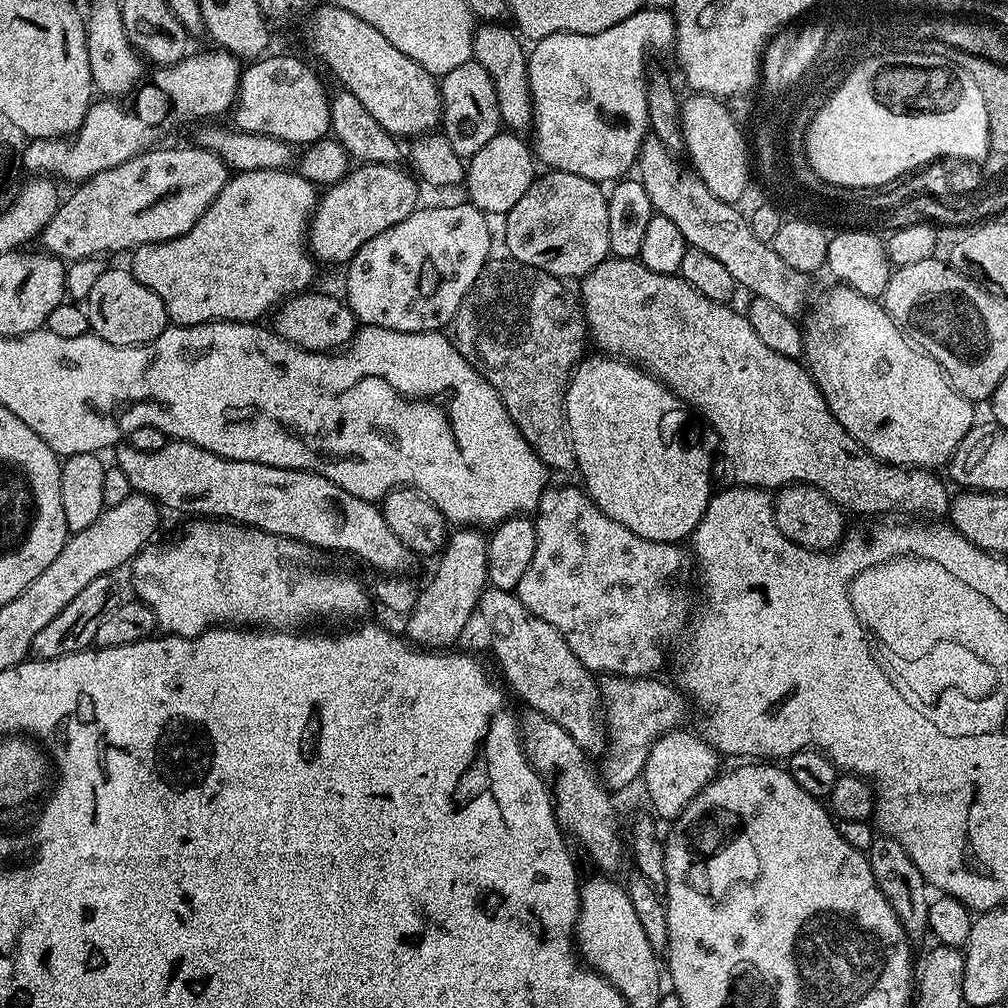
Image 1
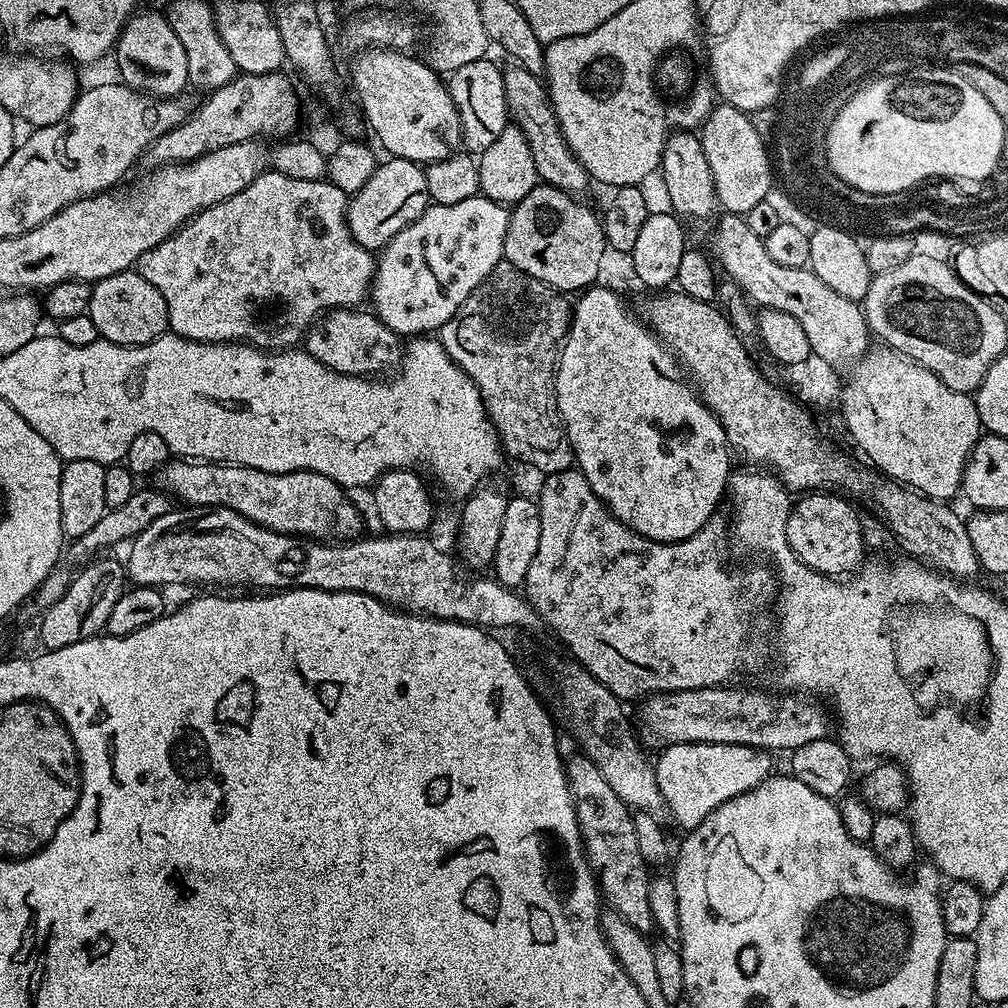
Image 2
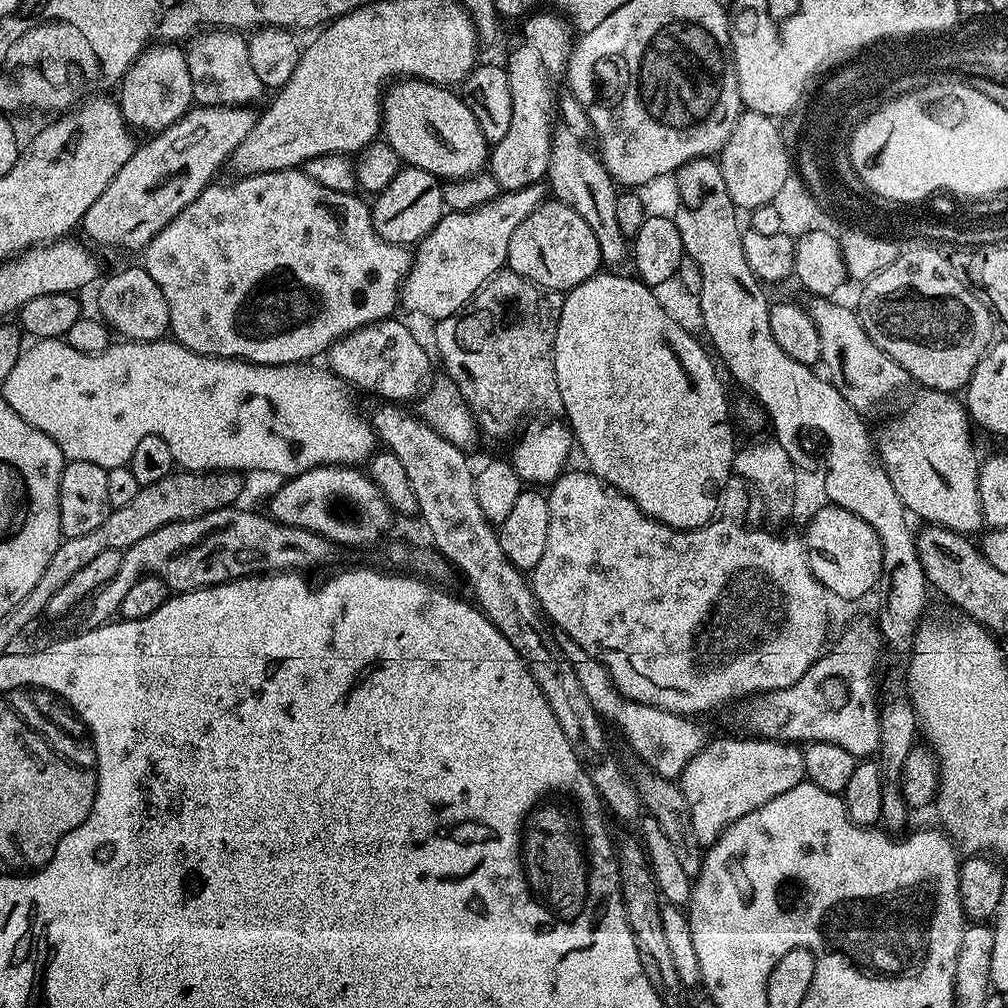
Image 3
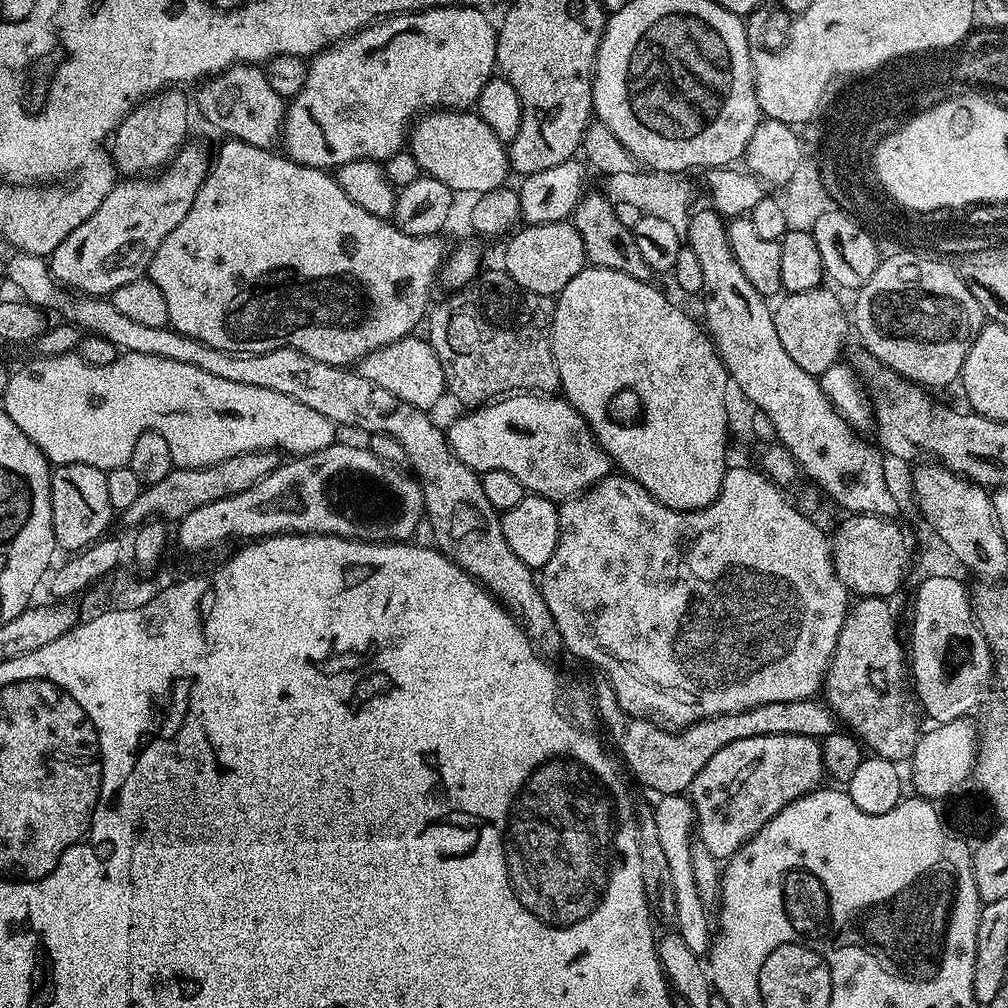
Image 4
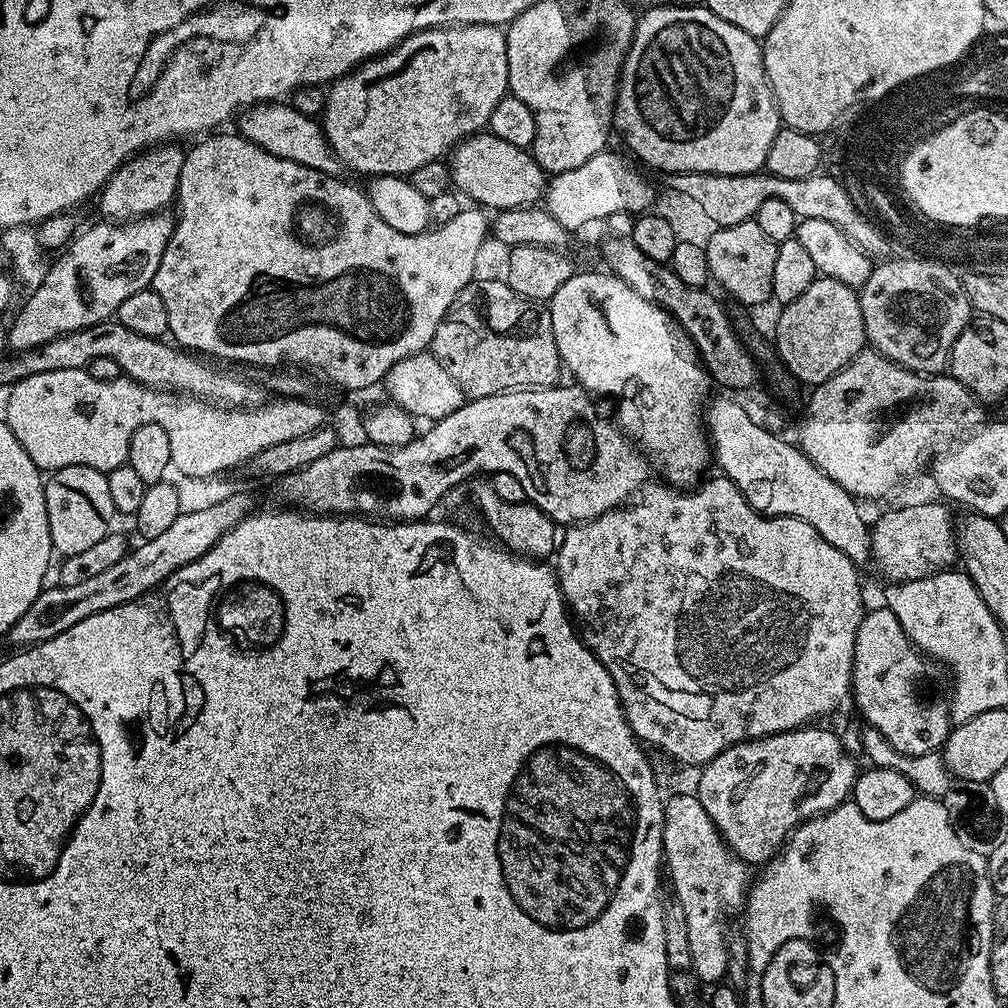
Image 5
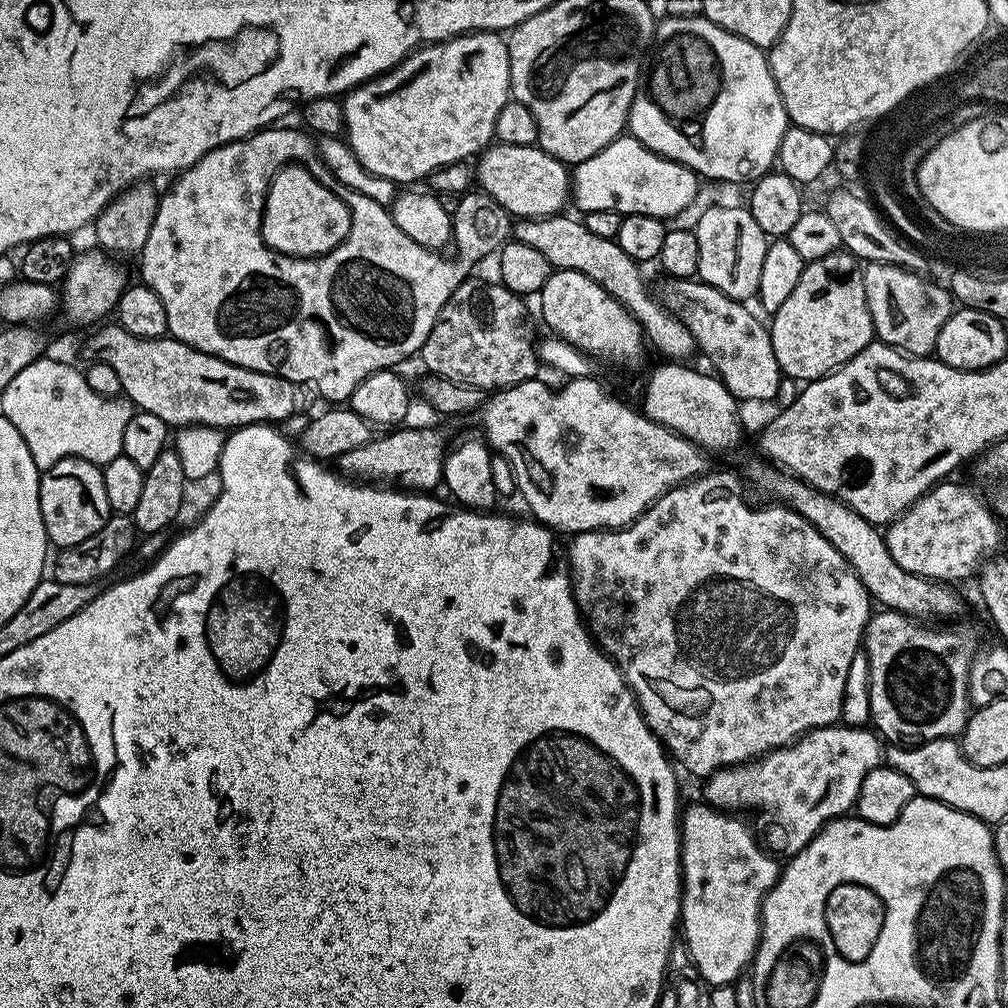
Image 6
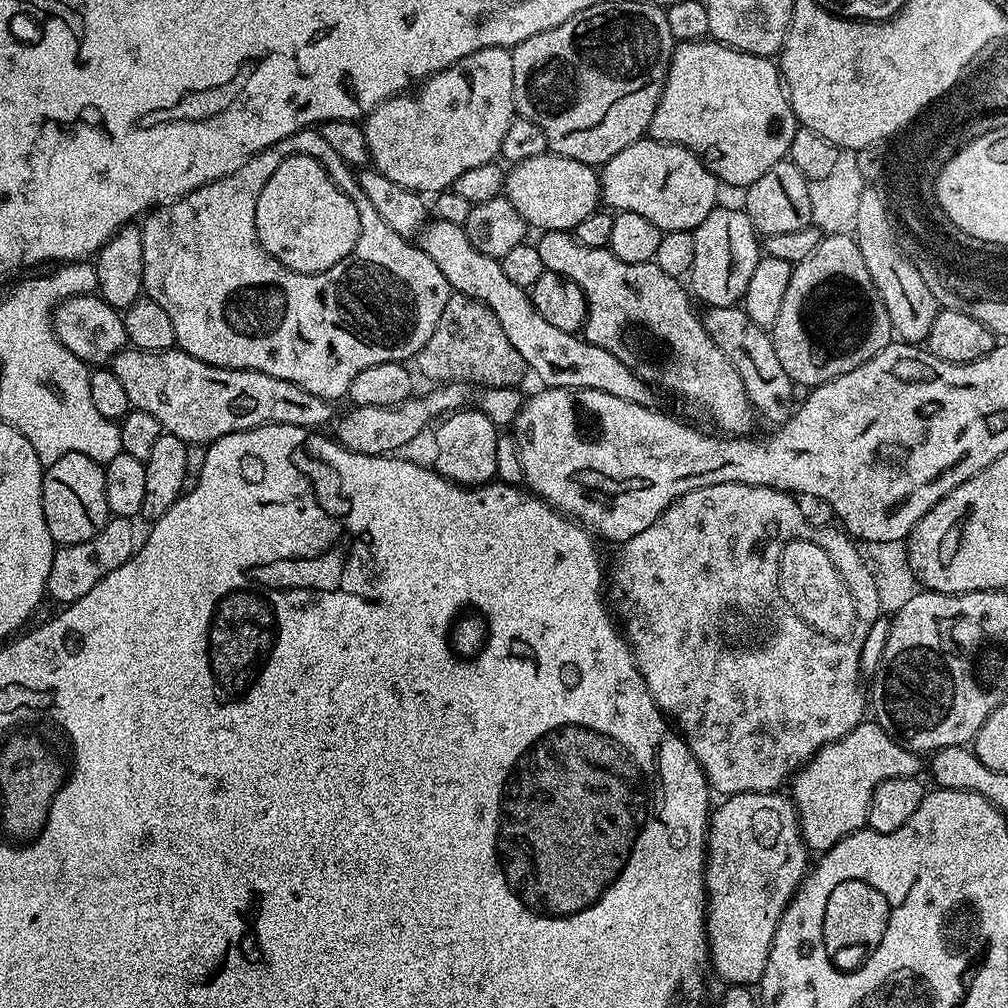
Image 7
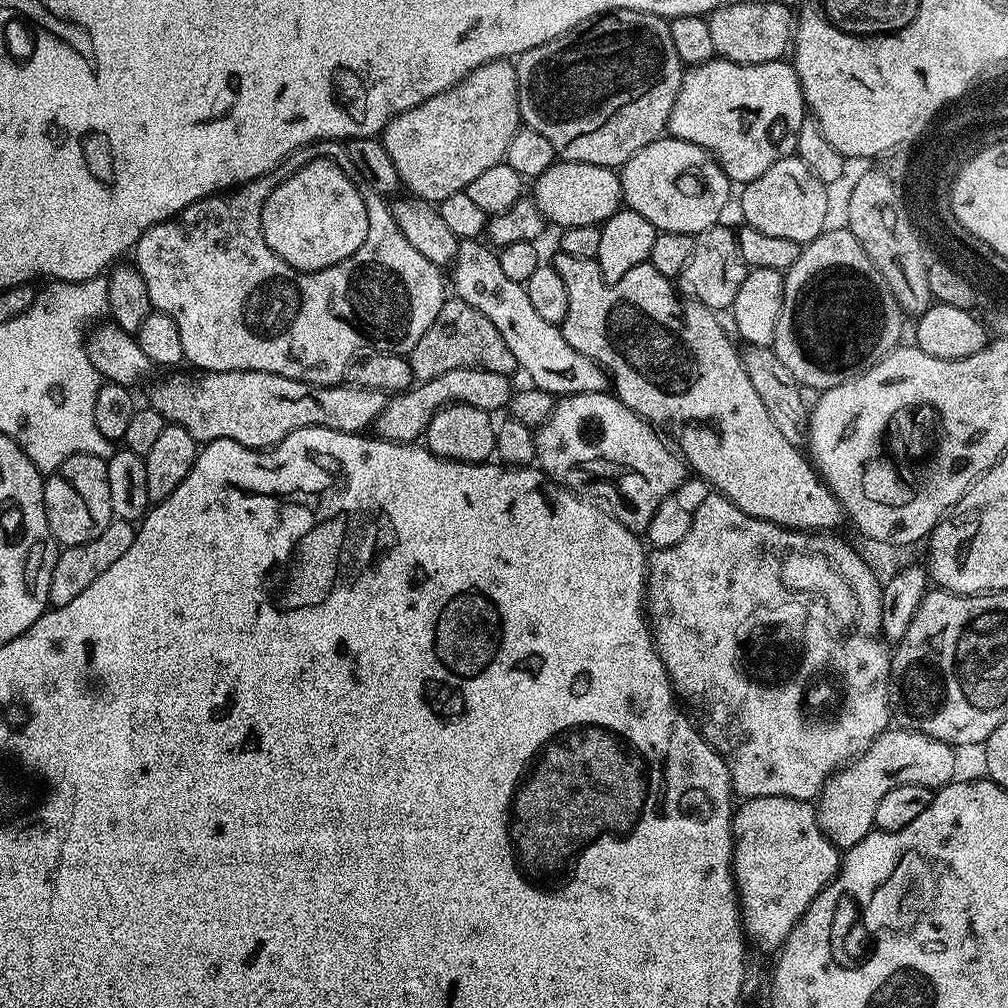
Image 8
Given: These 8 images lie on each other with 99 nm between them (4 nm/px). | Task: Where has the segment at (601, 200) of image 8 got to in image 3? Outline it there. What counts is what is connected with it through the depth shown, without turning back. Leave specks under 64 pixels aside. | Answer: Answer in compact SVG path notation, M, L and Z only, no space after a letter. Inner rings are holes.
M411 78L393 83L382 105L382 136L407 167L426 170L434 177L465 180L489 163L490 142L470 114L470 106L451 87Z

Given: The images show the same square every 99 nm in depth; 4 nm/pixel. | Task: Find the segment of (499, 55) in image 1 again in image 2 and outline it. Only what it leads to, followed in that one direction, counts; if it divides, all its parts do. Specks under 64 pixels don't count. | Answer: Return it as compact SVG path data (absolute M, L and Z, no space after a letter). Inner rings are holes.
M519 66L511 67L503 69L508 115L514 121L515 127L522 130L530 146L537 177L543 183L563 192L584 194L580 192L586 191L588 184L590 185L589 174L582 166L582 162L576 160L576 155L572 153L562 134L560 123L552 109L552 99L548 97L547 87L542 83L541 77L530 74L530 70Z

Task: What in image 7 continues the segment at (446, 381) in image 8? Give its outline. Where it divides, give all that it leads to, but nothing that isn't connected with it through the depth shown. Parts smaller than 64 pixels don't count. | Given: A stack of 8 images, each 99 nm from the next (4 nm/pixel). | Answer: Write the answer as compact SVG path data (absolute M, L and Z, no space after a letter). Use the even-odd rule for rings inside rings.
M440 382L428 392L428 396L413 395L393 408L386 406L352 406L349 412L337 419L334 438L343 448L349 448L371 456L391 456L399 453L408 443L418 441L418 432L429 427L433 422L448 416L449 413L459 412L469 402L469 385L464 382Z

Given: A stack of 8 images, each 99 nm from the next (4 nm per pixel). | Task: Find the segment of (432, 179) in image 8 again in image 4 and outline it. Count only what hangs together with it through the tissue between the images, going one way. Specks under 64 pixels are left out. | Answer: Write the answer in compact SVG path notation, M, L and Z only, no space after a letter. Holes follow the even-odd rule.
M446 6L445 8L424 8L420 12L402 12L387 18L381 18L375 24L369 24L367 28L361 28L345 40L339 40L331 48L316 53L308 64L308 73L304 88L297 96L291 97L284 114L284 126L282 129L283 151L289 160L305 164L311 168L335 170L341 168L346 162L358 162L359 160L379 160L387 162L395 152L405 147L410 136L410 129L414 121L421 114L429 110L468 110L473 107L482 94L482 86L492 79L497 71L496 66L496 33L494 24L488 21L489 13L479 8L463 8L462 6Z

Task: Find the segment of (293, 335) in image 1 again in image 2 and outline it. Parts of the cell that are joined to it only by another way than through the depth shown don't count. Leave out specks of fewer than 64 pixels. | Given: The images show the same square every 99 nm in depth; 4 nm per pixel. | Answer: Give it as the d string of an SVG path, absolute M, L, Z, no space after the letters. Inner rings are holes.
M359 307L333 308L332 311L324 313L304 336L303 351L318 358L322 366L347 376L376 378L381 374L391 373L402 359L401 337L378 319L375 311L360 311L364 310Z

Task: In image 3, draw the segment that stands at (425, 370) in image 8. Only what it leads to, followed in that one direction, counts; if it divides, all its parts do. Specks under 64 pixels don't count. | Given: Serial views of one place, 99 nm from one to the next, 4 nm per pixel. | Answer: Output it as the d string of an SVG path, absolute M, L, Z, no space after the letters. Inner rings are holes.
M501 270L472 295L459 314L435 325L436 348L447 379L464 395L483 435L508 436L529 418L556 418L563 413L552 357L556 316L544 296L516 272Z

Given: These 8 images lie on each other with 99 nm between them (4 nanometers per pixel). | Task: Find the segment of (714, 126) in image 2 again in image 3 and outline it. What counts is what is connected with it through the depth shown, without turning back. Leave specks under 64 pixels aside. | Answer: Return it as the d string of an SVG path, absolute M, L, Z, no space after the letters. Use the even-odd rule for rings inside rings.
M741 111L724 149L718 153L722 178L726 178L726 190L730 190L730 198L736 203L737 209L751 210L773 203L790 173L788 152L784 149L784 140L776 124L777 121L766 114Z

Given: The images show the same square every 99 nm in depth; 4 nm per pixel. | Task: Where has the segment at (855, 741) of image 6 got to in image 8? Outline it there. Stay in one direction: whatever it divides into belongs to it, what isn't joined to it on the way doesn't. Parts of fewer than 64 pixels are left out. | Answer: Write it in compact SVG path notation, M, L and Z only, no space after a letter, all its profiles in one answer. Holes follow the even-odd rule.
M900 726L894 728L885 730L859 758L845 764L839 772L835 772L824 783L824 789L818 797L816 817L820 820L820 829L828 835L835 848L841 850L853 848L858 842L862 842L862 838L866 838L874 831L874 810L878 810L878 802L882 802L884 795L889 790L894 790L894 786L917 784L935 790L945 788L947 784L957 779L957 749L953 745L942 742L938 738L930 738L921 732L905 730Z

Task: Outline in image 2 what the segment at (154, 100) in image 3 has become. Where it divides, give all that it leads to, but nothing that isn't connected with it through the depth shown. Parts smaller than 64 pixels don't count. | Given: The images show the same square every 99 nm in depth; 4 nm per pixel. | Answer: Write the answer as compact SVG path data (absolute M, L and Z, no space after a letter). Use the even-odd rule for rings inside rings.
M137 11L129 16L128 23L120 32L120 39L114 45L114 56L116 52L116 68L120 71L119 79L131 88L137 88L140 92L146 92L157 98L176 98L181 95L183 88L189 87L188 71L186 70L186 49L182 46L178 34L170 26L167 15L160 12Z

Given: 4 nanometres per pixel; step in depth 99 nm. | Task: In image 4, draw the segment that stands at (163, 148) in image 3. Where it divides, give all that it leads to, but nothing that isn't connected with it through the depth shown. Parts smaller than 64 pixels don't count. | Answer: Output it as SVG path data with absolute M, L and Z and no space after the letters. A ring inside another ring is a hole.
M185 143L184 147L177 152L175 158L161 171L149 175L147 178L124 178L121 179L110 190L110 194L106 194L106 198L102 198L102 206L98 206L98 210L94 210L94 214L90 214L90 218L86 218L86 222L82 222L82 226L78 226L78 230L74 230L74 234L70 234L70 238L66 238L62 242L62 246L58 246L52 251L48 260L48 269L52 271L52 277L56 279L56 283L71 288L74 292L79 292L85 296L102 296L111 297L114 290L118 290L118 286L126 286L126 282L134 282L141 279L147 273L148 268L152 265L154 254L158 254L158 246L162 246L162 242L166 238L166 234L170 234L170 230L174 230L174 226L178 226L178 222L182 222L182 218L186 218L186 214L190 214L190 206L194 206L194 198L198 198L198 190L202 186L202 182L206 178L210 167L210 148L204 144Z

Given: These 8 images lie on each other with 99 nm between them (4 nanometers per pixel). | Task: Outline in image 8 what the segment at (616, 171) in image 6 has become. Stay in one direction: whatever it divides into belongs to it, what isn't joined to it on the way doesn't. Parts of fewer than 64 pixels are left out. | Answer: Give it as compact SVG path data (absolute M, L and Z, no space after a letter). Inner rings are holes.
M671 134L650 142L650 146L642 146L638 154L634 154L622 165L619 174L624 191L623 203L627 207L642 214L642 218L654 225L657 232L677 232L691 237L721 223L720 215L732 196L732 188L734 189L733 181L728 179L720 163L705 148L694 142L677 140Z

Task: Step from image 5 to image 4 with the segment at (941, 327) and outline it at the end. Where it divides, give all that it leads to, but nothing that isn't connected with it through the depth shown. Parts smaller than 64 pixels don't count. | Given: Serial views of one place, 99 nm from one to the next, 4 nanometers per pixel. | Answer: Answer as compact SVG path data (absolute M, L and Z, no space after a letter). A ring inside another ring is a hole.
M896 250L893 254L885 255L880 261L878 270L874 270L874 274L870 274L870 278L863 286L855 293L856 305L850 308L850 320L854 325L854 332L860 335L863 351L871 354L880 364L885 364L890 370L894 370L906 380L911 380L914 384L919 384L925 389L933 390L932 388L944 388L947 384L956 384L960 378L960 371L966 362L966 354L970 354L970 346L975 342L978 333L983 330L986 323L986 317L982 306L978 302L978 298L974 298L974 294L970 294L968 284L959 271L956 272L943 259L937 258L932 254L921 254L916 250Z

